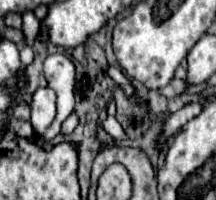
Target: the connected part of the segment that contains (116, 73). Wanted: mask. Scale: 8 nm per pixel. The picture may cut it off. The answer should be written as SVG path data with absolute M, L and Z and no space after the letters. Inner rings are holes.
M108 64L108 76L116 82L116 84L120 84L124 90L126 90L126 94L132 94L132 88L130 88L130 84L128 84L128 80L126 80L126 76L122 74L122 70L120 68L116 68L116 66L112 66L112 64Z

